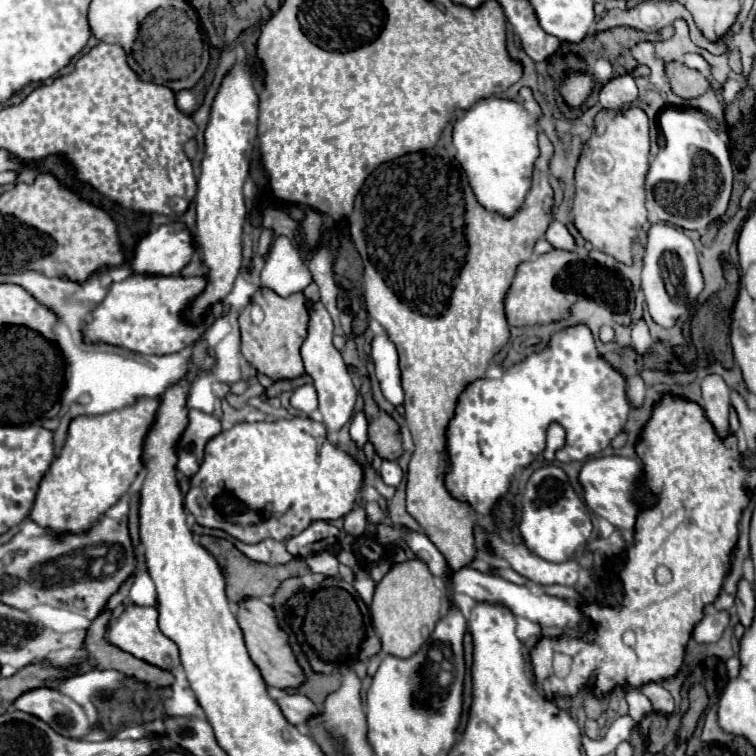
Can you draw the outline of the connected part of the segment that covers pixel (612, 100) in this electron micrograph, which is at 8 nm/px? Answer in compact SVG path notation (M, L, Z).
M630 74L613 78L600 90L600 104L604 108L622 108L624 104L632 104L638 96L636 82Z

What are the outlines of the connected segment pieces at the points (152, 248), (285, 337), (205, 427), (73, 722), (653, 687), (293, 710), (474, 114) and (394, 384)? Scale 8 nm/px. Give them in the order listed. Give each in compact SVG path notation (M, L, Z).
M182 222L160 226L156 232L150 232L144 236L134 250L134 256L130 260L130 268L134 274L146 274L146 276L176 276L180 270L190 262L190 256L194 254L192 238L188 228Z
M260 288L254 294L254 300L262 306L266 318L260 324L254 324L250 320L248 310L240 312L238 324L242 334L242 356L252 368L256 368L258 374L266 374L272 380L302 376L304 366L300 358L300 346L306 338L306 324L308 324L308 302L304 294L296 292L288 298L282 298L270 288Z
M190 410L190 424L178 442L178 470L186 476L194 476L204 456L206 442L222 432L222 424L214 414L202 410Z
M34 688L32 692L24 692L12 706L44 720L52 730L66 738L82 738L94 730L90 728L84 708L54 688Z
M646 684L646 686L640 688L640 692L644 696L648 696L648 700L652 702L654 712L660 712L664 716L668 716L668 714L674 712L674 700L668 694L668 690L662 688L662 684Z
M286 694L286 696L278 698L276 702L278 702L278 706L280 706L284 718L286 718L290 724L298 726L298 728L302 728L304 722L306 722L312 714L318 712L318 708L316 708L306 696L302 696L302 694Z
M530 88L520 90L520 102L484 98L478 100L462 118L454 124L454 146L456 160L466 170L468 182L476 194L476 200L490 212L512 216L524 202L530 190L532 166L538 158L538 116L540 106L536 104Z
M376 336L372 342L372 362L376 366L376 378L380 382L382 394L394 406L400 406L404 400L402 376L398 366L398 352L388 336Z

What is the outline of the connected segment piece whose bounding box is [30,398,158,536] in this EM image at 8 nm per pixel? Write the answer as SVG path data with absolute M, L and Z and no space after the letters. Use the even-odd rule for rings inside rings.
M140 398L136 404L126 406L122 410L114 410L114 412L100 414L100 416L74 418L70 422L68 440L60 456L52 462L52 466L48 468L46 476L40 482L30 518L38 526L48 528L56 536L88 532L88 528L92 528L92 524L96 524L96 520L100 520L100 516L126 494L126 490L130 488L130 484L142 470L142 460L140 460L142 444L144 444L144 436L150 424L154 422L156 410L158 410L158 398Z

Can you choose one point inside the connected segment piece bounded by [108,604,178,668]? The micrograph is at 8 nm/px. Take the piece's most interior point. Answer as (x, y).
(136, 631)

